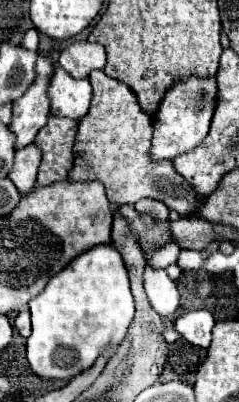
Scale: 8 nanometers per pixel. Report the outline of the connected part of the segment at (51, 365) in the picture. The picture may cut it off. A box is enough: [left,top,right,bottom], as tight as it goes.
[28,246,134,380]

